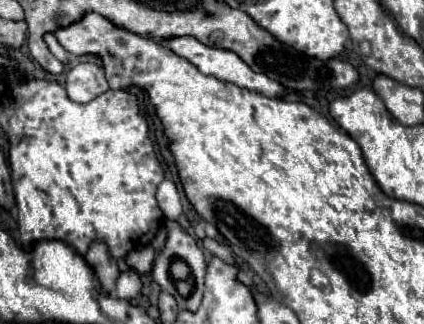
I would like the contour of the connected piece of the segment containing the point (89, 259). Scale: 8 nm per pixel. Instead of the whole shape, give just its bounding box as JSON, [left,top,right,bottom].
[84,243,120,293]

